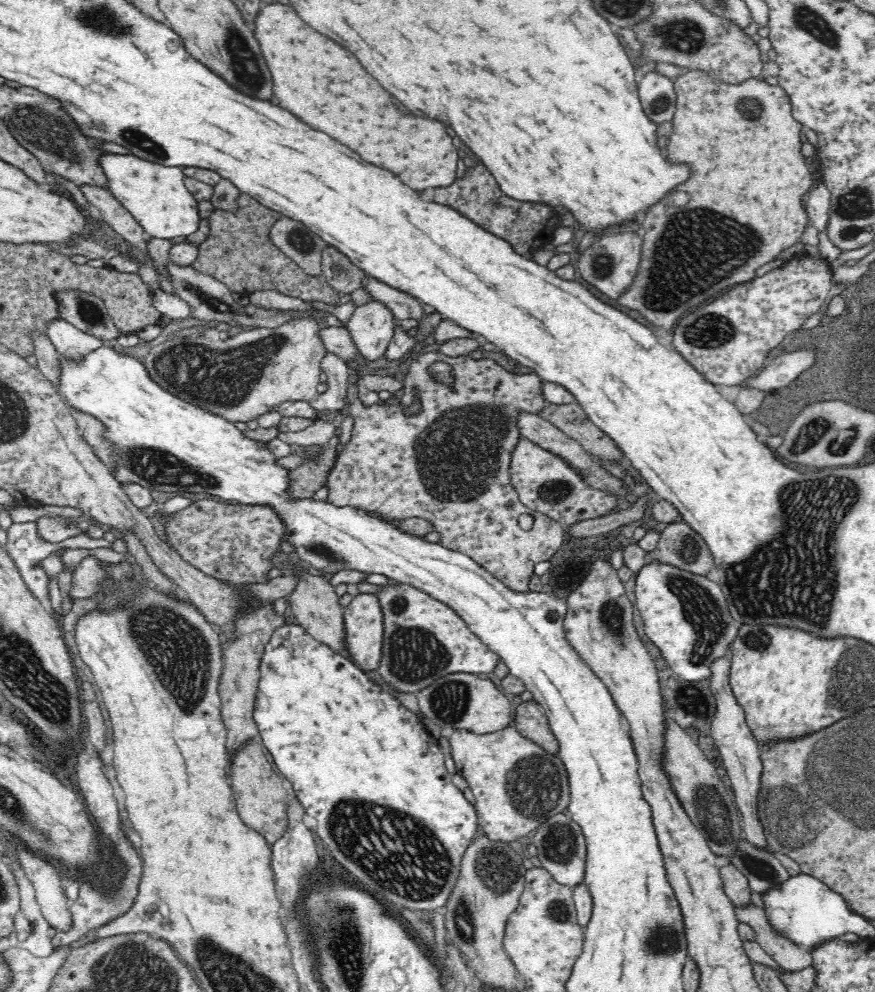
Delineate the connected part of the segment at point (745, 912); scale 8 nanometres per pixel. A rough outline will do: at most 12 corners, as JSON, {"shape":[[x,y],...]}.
{"shape":[[736,908],[738,922],[788,973],[812,966],[810,951],[772,927],[764,909]]}

